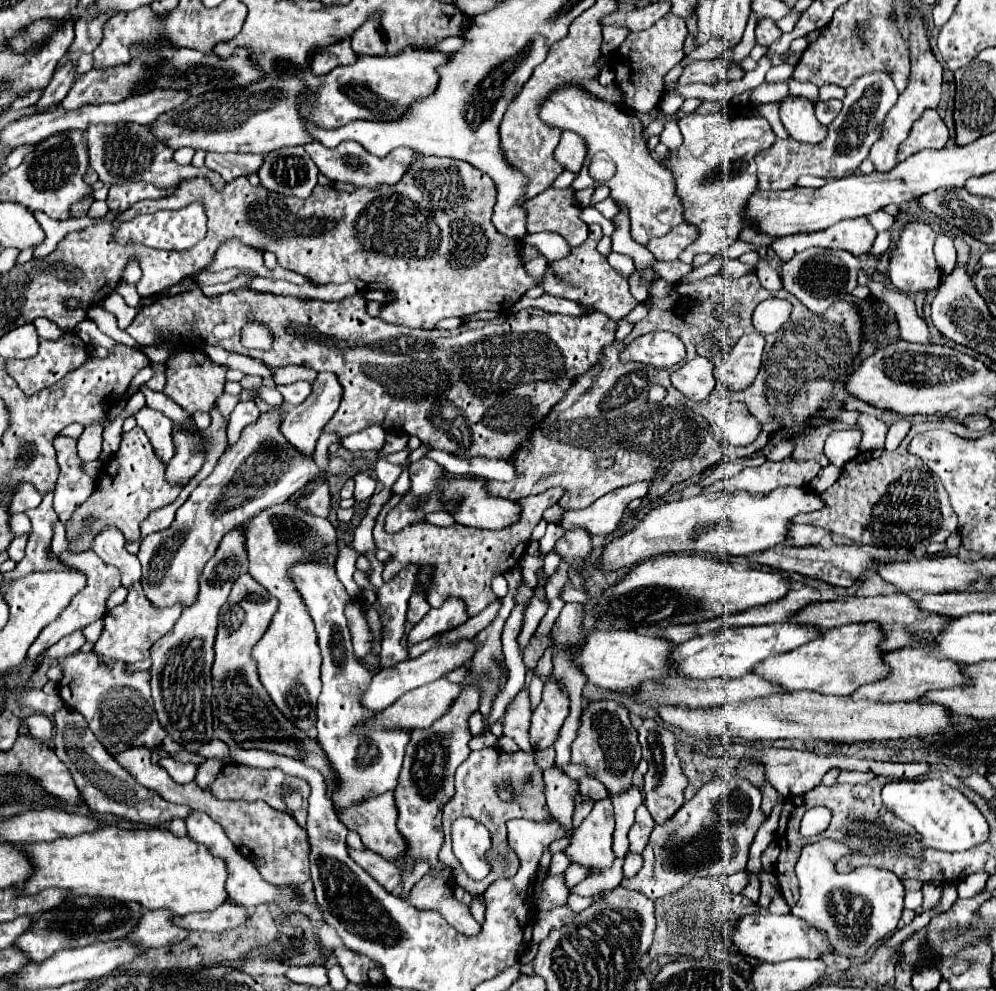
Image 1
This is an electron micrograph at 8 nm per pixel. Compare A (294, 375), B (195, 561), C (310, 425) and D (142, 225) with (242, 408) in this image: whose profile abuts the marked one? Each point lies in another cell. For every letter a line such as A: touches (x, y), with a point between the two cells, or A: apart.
A: apart
B: touches (242, 431)
C: apart
D: apart

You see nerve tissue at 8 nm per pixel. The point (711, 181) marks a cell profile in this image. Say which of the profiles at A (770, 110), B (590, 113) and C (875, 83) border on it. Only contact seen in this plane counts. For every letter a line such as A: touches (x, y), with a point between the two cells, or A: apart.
A: touches (764, 118)
B: touches (675, 189)
C: touches (756, 163)

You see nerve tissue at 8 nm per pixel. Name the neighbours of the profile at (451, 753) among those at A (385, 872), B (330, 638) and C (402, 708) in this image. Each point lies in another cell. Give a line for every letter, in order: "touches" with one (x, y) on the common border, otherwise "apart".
A: touches (399, 866)
B: touches (403, 759)
C: touches (442, 715)

